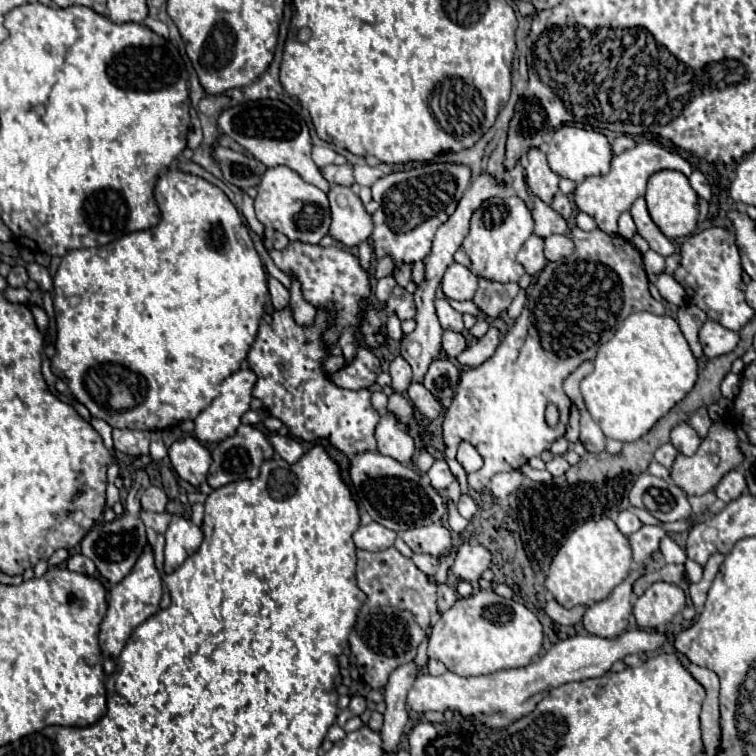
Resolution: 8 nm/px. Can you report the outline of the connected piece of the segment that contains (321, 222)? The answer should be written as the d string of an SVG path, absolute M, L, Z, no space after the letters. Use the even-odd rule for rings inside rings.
M287 166L269 168L259 184L259 194L255 198L255 214L257 220L269 232L281 232L289 238L289 242L305 242L305 244L319 244L319 240L329 230L329 202L325 192L317 186L307 184Z

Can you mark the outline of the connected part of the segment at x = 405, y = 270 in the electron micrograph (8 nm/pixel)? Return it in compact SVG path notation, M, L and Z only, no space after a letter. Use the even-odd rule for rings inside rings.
M402 264L393 270L393 276L395 276L395 280L397 280L397 284L399 284L399 286L403 286L403 288L405 288L405 286L409 284L411 270L412 264Z

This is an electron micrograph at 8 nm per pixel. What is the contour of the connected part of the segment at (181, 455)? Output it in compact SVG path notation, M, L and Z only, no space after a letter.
M185 438L175 442L169 448L169 458L171 458L173 470L179 474L181 480L189 482L191 486L199 486L207 482L211 454L195 438Z

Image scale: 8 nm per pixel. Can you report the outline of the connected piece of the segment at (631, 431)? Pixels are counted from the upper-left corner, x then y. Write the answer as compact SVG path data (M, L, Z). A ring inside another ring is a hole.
M633 312L615 336L597 350L595 370L581 380L581 394L607 438L635 442L693 390L697 370L697 360L673 318Z

